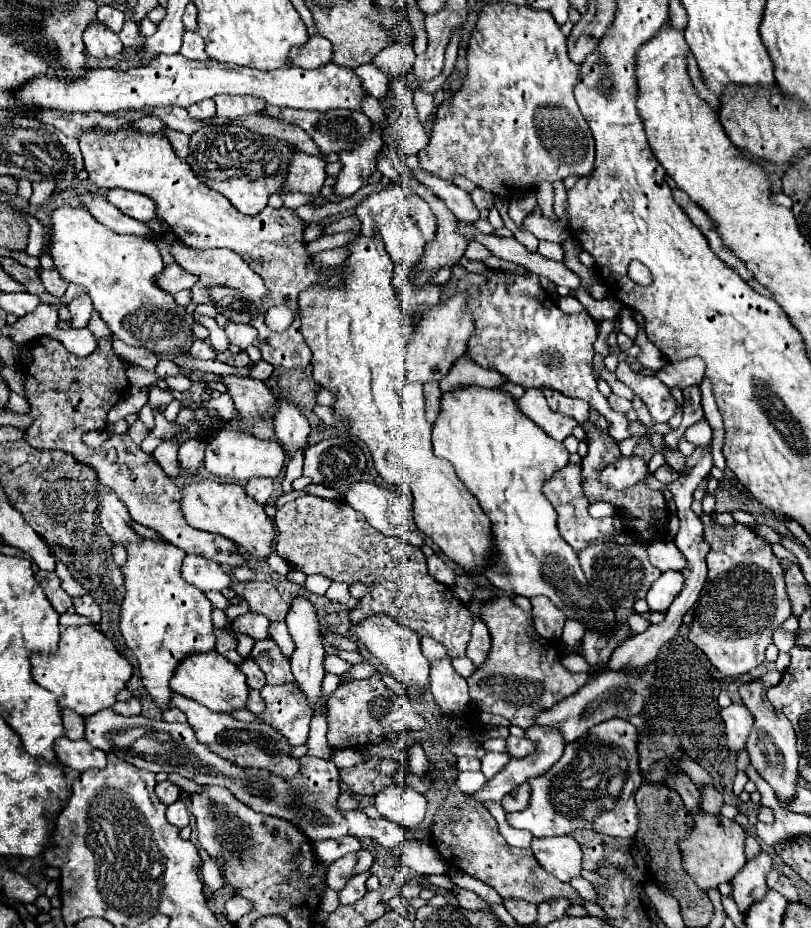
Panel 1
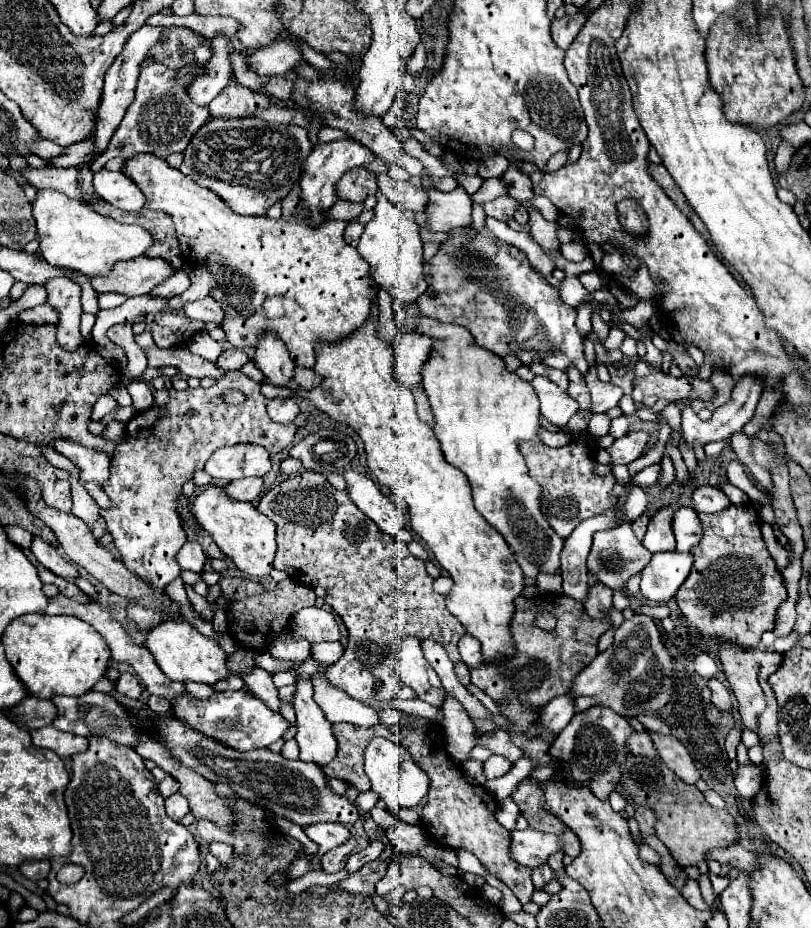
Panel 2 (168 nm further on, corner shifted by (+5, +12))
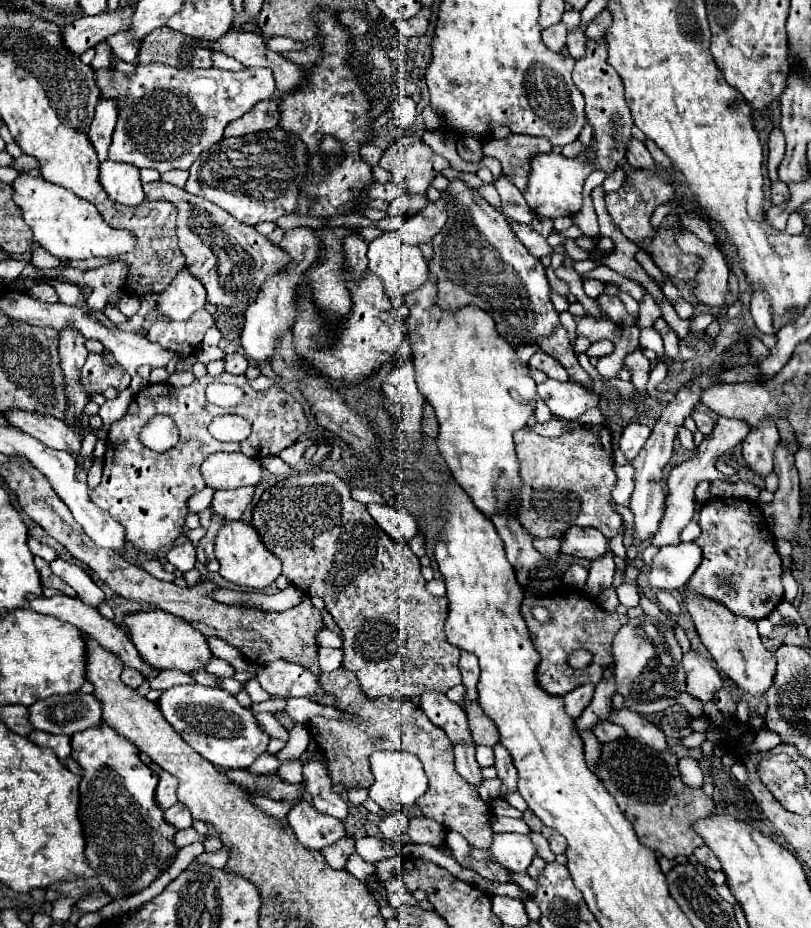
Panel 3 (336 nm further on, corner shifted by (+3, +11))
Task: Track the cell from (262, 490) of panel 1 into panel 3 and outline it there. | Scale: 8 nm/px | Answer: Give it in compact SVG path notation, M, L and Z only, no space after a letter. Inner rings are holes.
M238 487L230 491L216 491L212 499L212 513L216 513L220 519L240 519L248 503L252 501L254 487Z

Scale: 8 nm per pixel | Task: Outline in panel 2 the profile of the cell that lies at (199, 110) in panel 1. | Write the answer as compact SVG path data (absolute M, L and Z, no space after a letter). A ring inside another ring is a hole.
M214 36L214 54L208 62L208 70L200 80L196 80L188 88L188 94L192 96L194 104L208 106L218 96L218 92L230 84L232 74L232 66L228 60L230 50L232 44L224 36Z

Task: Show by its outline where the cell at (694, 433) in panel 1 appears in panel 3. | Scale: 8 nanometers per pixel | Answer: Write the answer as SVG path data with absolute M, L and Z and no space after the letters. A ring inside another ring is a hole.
M692 411L690 417L696 421L698 431L702 431L702 435L710 435L710 433L712 433L712 429L714 429L714 419L712 419L708 413L704 413L704 411Z

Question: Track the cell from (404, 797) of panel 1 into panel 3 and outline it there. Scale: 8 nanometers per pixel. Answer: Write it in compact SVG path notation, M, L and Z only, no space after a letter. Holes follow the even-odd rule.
M374 751L370 755L374 783L368 789L370 799L380 805L384 813L394 813L406 807L412 807L418 797L422 797L428 789L428 779L422 769L422 763L416 755L406 751Z

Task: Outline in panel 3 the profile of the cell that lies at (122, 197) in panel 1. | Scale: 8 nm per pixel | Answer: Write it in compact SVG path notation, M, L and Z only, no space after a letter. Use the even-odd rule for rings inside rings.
M116 161L100 163L100 183L116 203L136 207L144 201L140 169L134 165L122 165Z

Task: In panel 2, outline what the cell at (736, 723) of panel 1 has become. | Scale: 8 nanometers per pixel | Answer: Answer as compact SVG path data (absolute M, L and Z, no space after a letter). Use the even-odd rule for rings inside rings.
M712 678L712 680L708 682L708 686L710 686L710 690L712 690L712 704L714 704L722 714L732 714L734 706L732 706L732 698L730 698L728 688L726 688L720 680L716 680L716 678Z

